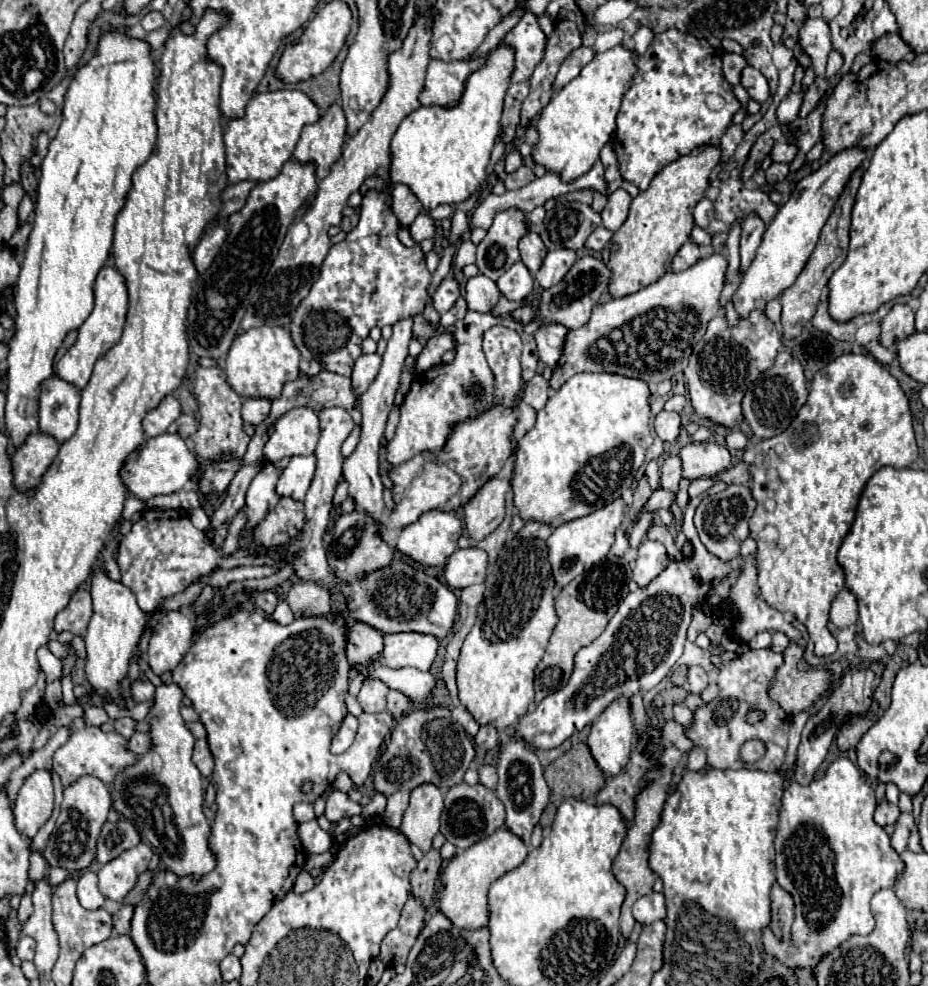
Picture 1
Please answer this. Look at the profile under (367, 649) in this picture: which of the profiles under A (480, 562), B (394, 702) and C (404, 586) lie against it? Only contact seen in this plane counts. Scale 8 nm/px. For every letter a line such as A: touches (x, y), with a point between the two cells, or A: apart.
A: apart
B: apart
C: touches (367, 623)

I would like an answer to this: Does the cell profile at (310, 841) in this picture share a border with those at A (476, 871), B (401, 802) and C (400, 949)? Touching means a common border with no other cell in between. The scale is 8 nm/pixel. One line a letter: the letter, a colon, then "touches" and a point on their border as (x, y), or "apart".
A: apart
B: apart
C: apart

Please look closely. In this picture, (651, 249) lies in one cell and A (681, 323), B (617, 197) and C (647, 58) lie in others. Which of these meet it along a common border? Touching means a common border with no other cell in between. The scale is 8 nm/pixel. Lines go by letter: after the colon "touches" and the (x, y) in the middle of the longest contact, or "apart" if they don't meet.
A: touches (641, 288)
B: touches (626, 217)
C: touches (674, 161)

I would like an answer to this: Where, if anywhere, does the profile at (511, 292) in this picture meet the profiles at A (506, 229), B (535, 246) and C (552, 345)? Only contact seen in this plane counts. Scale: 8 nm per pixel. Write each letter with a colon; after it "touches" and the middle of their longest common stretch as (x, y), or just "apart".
A: touches (506, 270)
B: touches (526, 266)
C: apart

